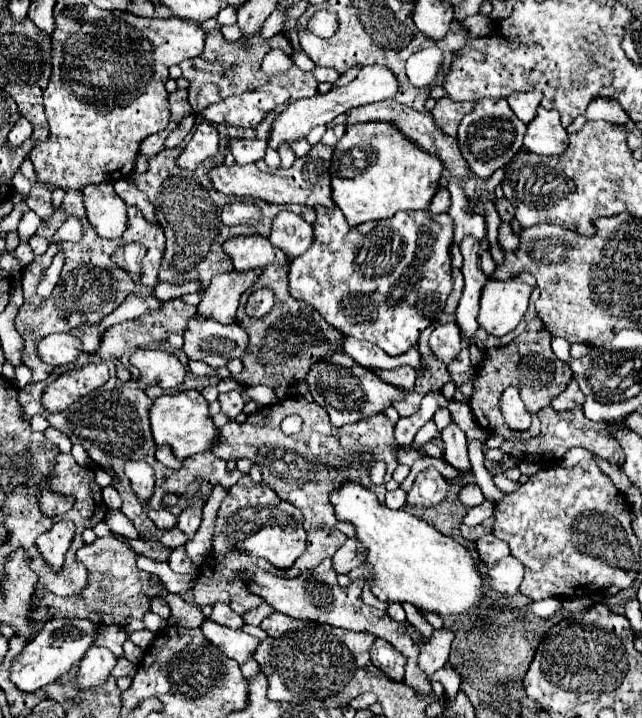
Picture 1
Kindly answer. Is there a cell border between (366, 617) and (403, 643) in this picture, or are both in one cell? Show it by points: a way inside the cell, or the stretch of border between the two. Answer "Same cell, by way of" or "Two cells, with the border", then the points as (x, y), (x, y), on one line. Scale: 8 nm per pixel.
Same cell, by way of (383, 630)

